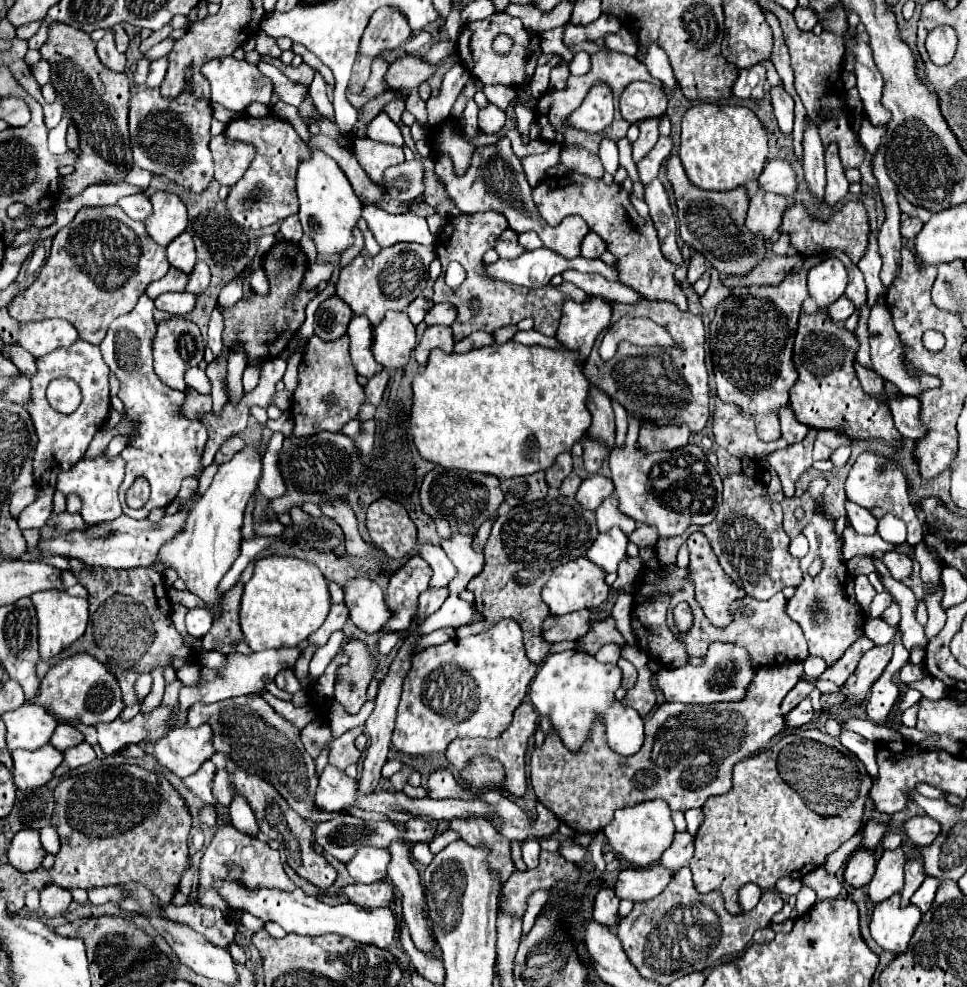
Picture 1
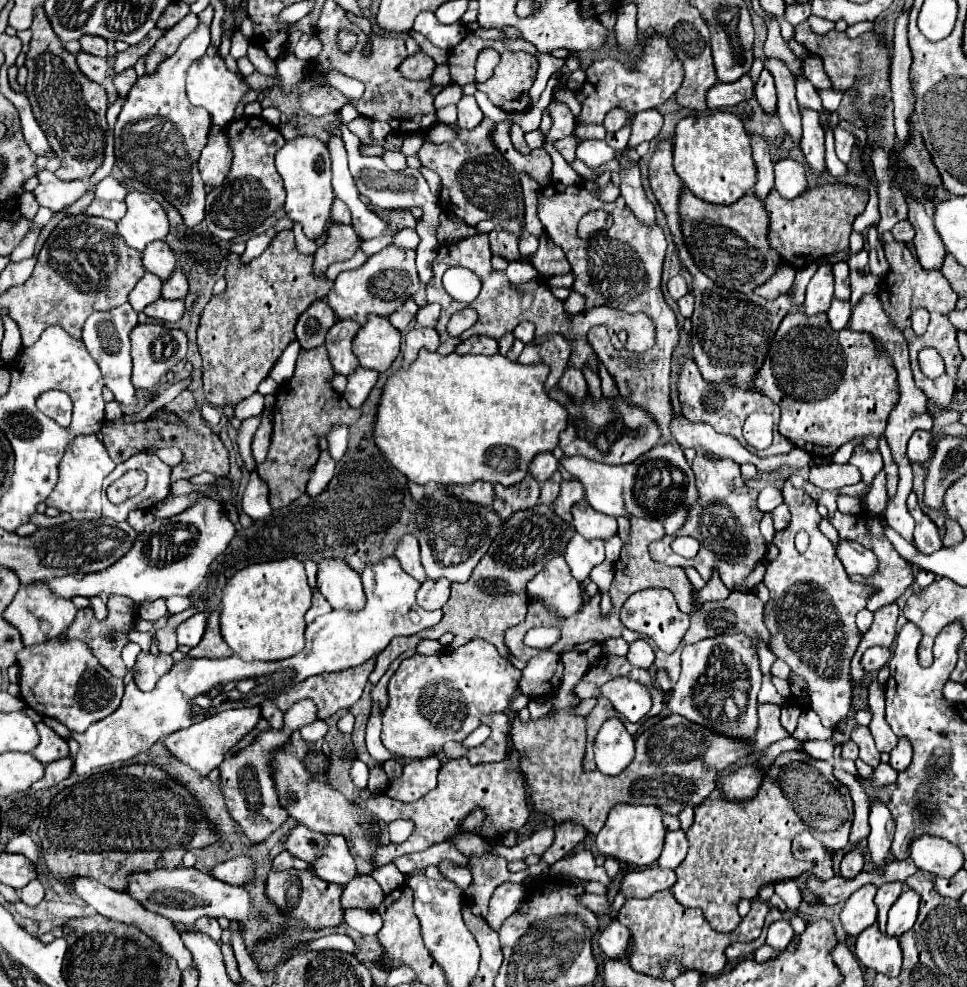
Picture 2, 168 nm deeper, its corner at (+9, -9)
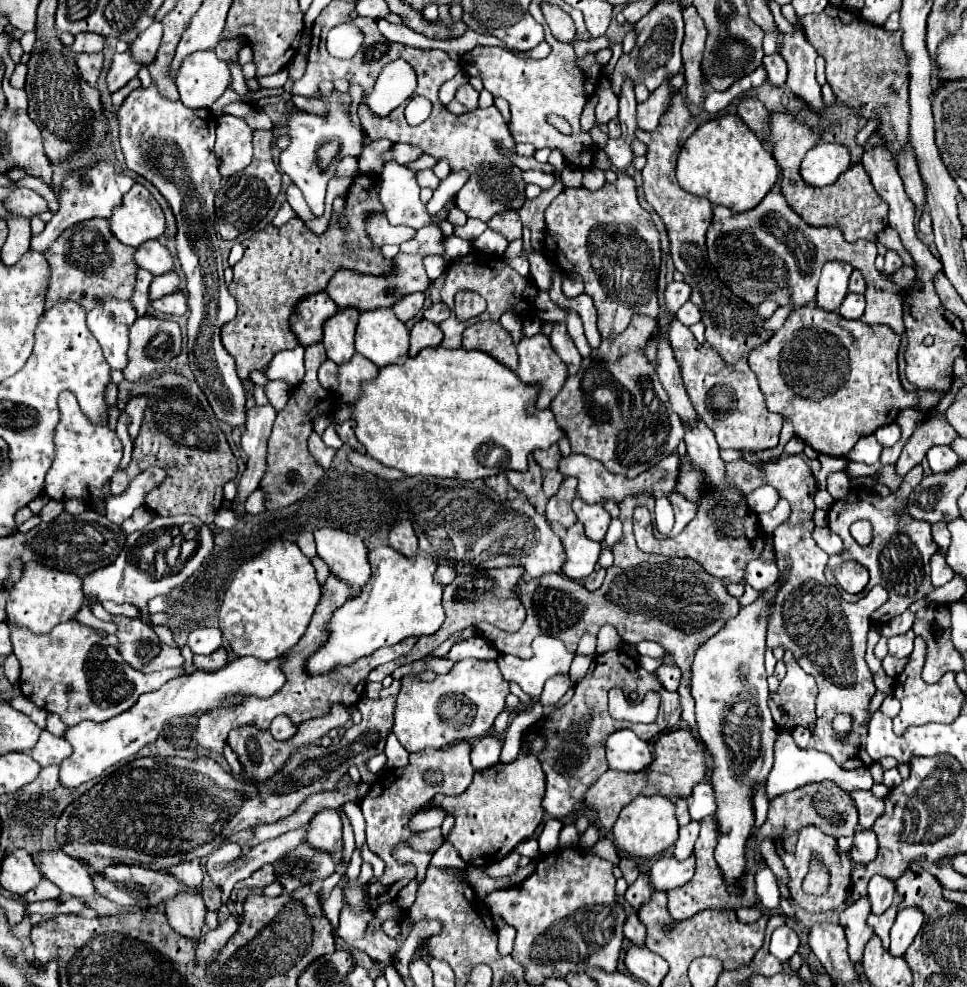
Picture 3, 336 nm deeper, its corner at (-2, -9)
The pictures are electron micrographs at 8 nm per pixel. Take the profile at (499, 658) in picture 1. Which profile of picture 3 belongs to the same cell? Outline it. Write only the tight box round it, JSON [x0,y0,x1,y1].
[393,660,509,752]

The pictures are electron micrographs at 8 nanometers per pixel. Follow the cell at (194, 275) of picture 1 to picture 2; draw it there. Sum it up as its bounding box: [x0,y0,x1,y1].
[162,270,188,300]

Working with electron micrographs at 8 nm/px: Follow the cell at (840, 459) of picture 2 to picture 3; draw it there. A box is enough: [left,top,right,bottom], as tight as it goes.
[874,422,901,447]

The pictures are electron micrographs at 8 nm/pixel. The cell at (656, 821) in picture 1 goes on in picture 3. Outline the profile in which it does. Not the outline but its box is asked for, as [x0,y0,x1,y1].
[613,796,679,858]

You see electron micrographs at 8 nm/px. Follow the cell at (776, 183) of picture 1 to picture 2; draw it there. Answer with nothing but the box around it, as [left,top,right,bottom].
[774,158,806,200]

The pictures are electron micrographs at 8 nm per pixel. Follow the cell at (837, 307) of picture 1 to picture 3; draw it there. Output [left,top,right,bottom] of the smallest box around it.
[839,292,865,320]

